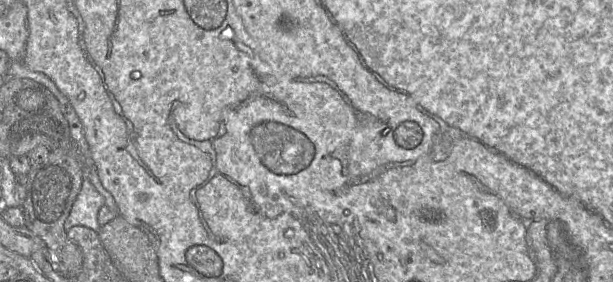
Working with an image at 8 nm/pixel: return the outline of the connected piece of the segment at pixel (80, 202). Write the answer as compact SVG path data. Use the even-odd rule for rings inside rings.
M83 165L82 171L83 182L80 192L64 223L66 232L74 226L85 226L96 232L100 229L97 217L99 210L105 205L105 199L89 181L89 169Z

